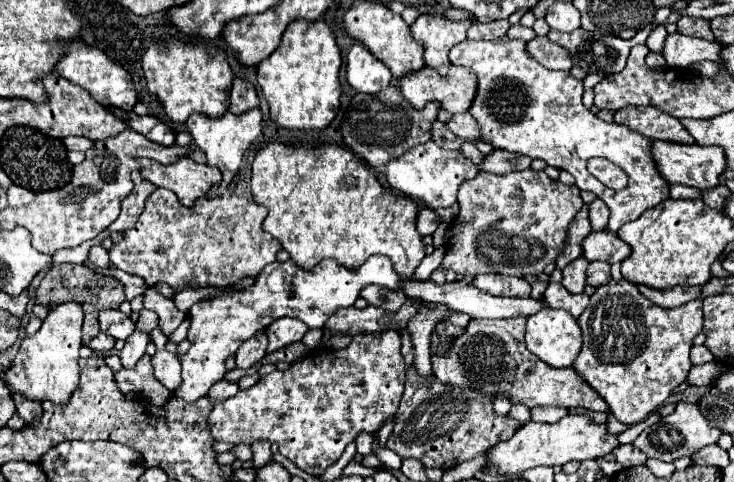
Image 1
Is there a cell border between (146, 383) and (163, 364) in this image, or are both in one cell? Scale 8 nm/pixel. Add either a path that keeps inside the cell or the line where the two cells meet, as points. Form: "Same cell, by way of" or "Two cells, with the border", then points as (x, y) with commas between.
Two cells, with the border (151, 358), (154, 376), (163, 384), (163, 387), (166, 387), (168, 388), (168, 390), (173, 391)

